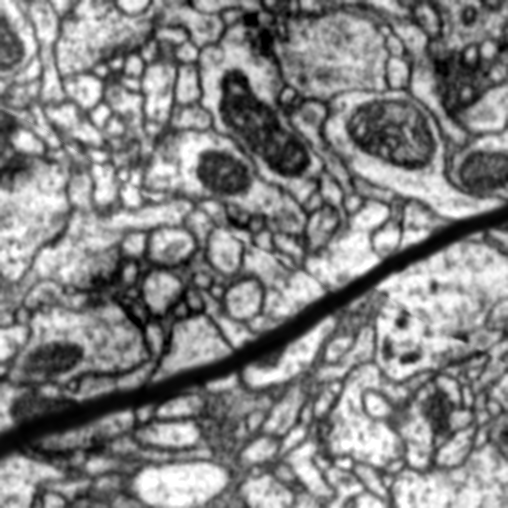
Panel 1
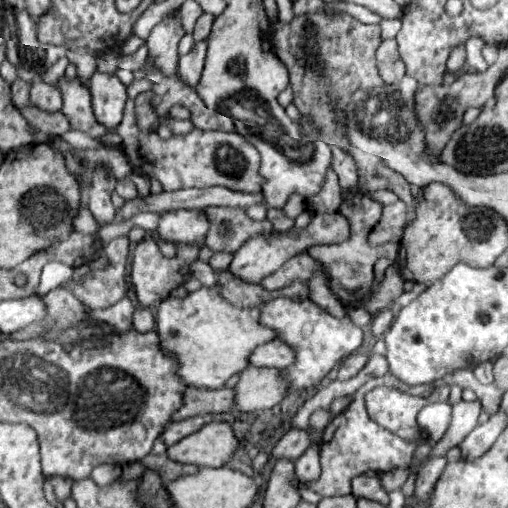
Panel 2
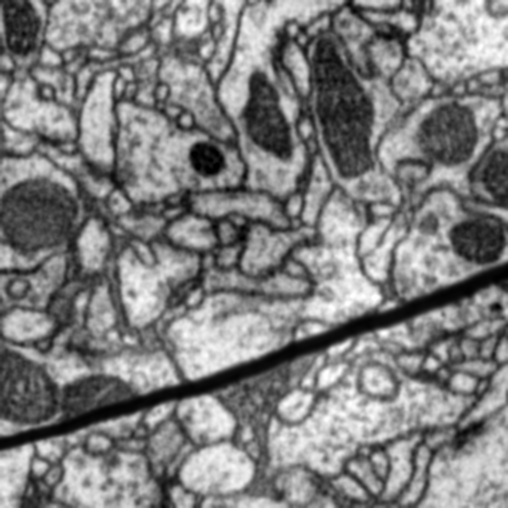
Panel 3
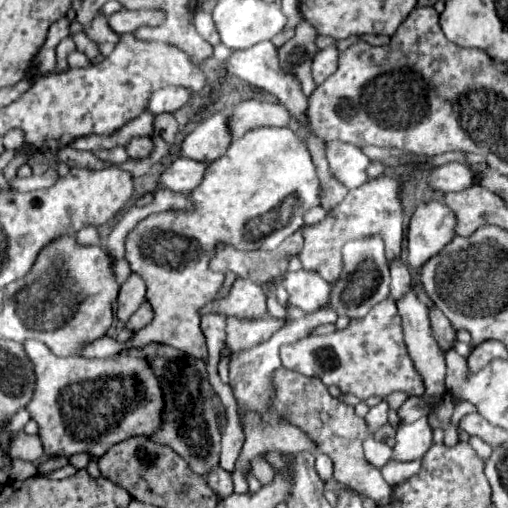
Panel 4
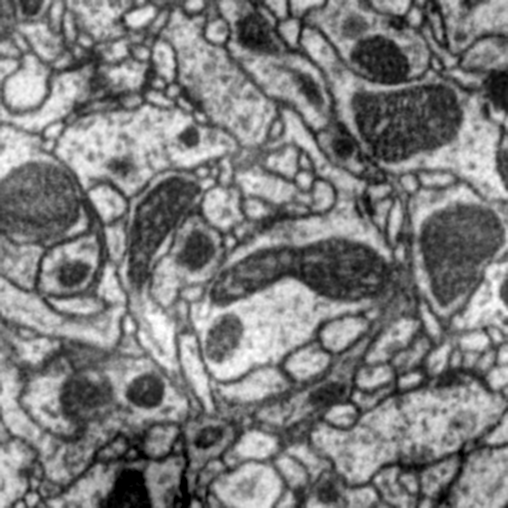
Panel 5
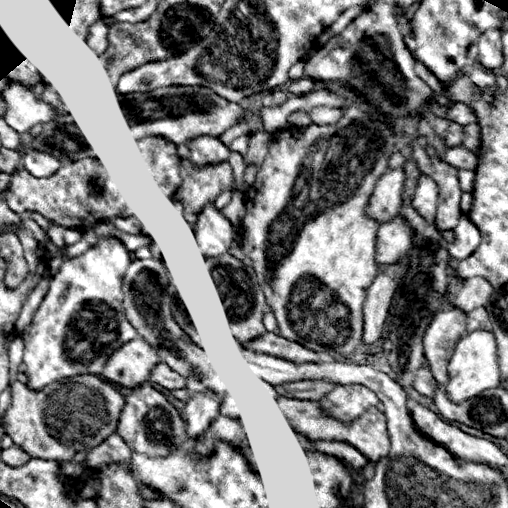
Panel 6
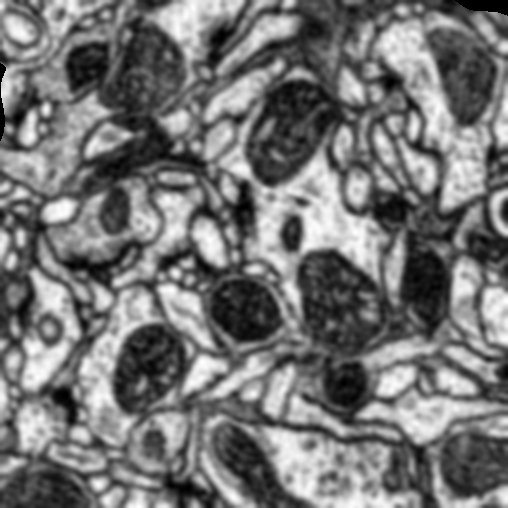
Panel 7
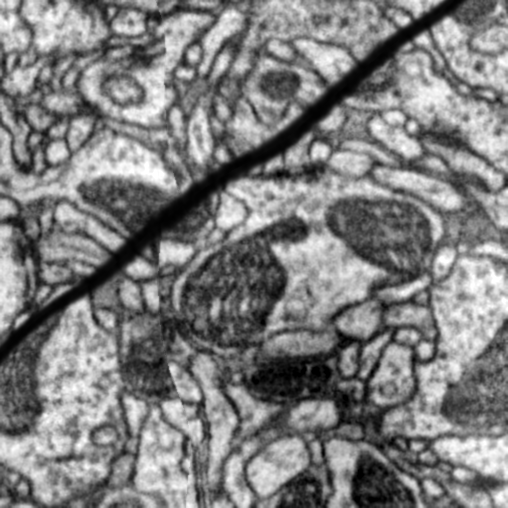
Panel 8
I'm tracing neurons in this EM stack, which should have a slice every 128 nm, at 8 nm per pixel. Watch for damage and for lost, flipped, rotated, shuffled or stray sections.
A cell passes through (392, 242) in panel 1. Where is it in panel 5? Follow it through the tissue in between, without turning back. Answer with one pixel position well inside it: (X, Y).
(378, 191)

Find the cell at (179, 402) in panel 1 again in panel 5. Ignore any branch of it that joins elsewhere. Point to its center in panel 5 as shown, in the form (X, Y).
(157, 443)

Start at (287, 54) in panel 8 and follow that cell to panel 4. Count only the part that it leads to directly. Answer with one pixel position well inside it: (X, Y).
(323, 468)

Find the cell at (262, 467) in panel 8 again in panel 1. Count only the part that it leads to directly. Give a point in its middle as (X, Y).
(177, 487)

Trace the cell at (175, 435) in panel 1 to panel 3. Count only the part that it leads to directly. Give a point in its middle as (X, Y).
(206, 418)

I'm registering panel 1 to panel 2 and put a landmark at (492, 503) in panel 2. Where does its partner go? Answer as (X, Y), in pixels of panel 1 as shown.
(487, 497)

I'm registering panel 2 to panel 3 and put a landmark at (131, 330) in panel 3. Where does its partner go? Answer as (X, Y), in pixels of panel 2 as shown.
(139, 316)

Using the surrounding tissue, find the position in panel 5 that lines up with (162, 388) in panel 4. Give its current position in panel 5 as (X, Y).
(361, 131)

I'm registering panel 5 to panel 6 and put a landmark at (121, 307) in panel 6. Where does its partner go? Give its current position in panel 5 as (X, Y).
(152, 180)

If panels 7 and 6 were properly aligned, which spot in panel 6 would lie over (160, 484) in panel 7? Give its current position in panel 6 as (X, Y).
(74, 450)

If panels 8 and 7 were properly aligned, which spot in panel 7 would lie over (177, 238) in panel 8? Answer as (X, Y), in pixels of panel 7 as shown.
(275, 323)

